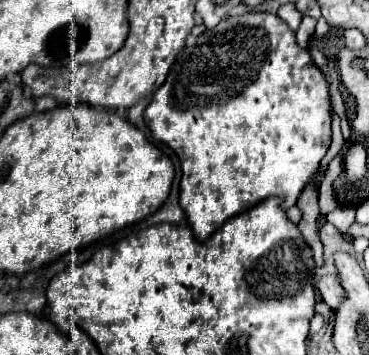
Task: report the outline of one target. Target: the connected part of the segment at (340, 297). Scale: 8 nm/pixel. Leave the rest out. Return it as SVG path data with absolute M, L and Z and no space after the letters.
M323 276L317 284L317 290L331 310L337 310L337 306L341 306L341 302L345 300L345 290L341 290L337 276Z

